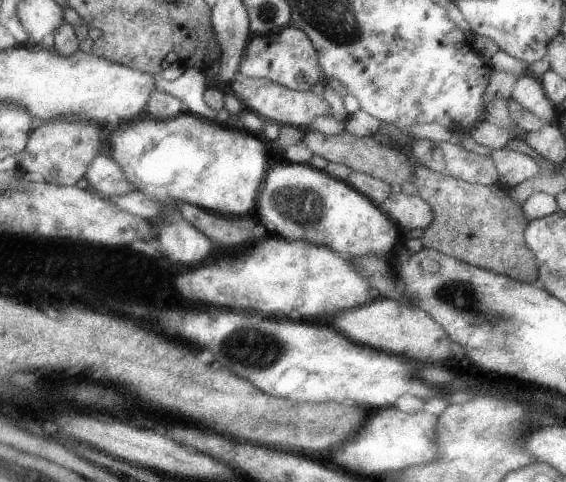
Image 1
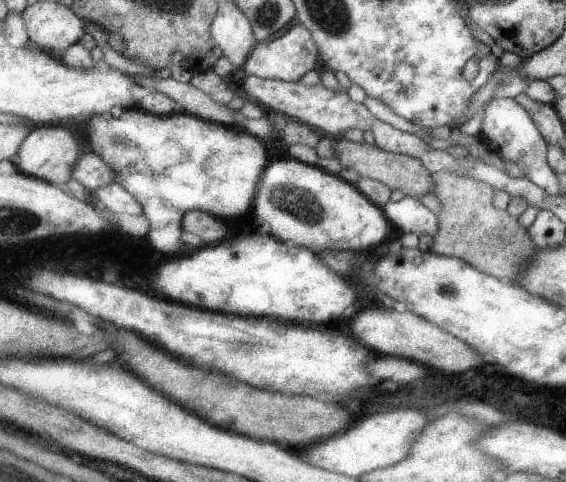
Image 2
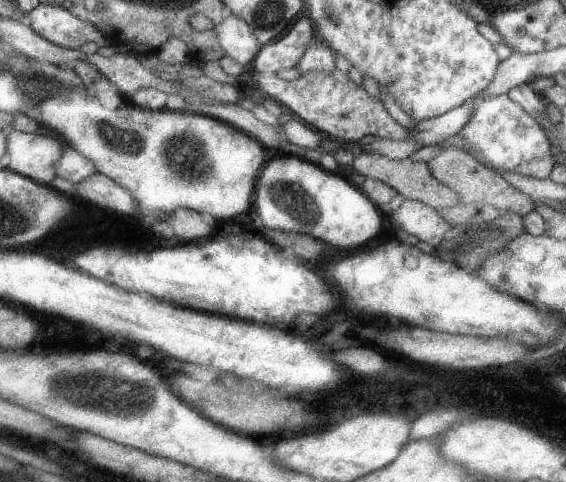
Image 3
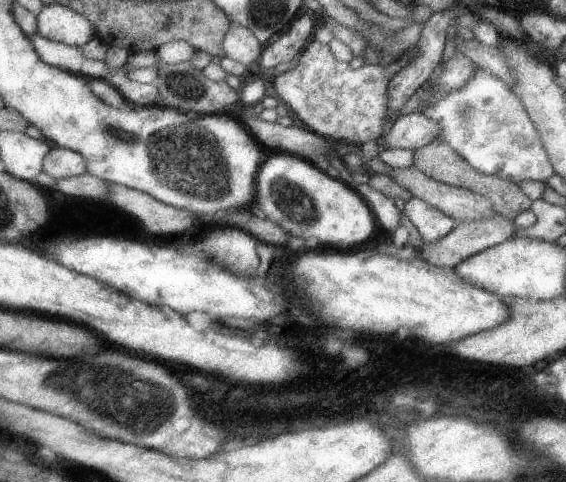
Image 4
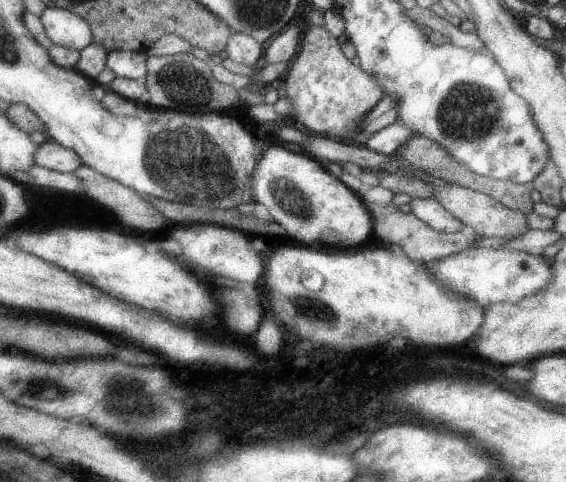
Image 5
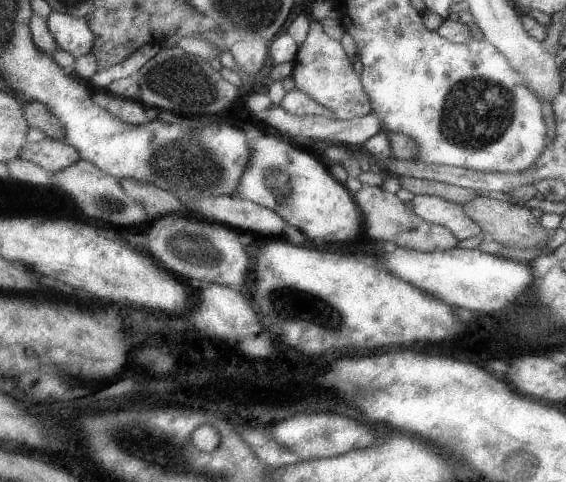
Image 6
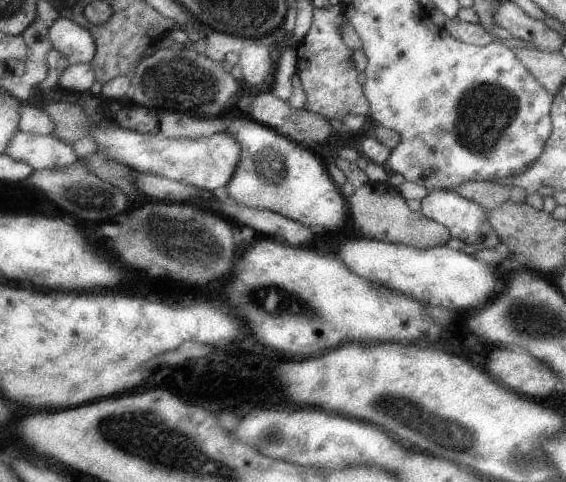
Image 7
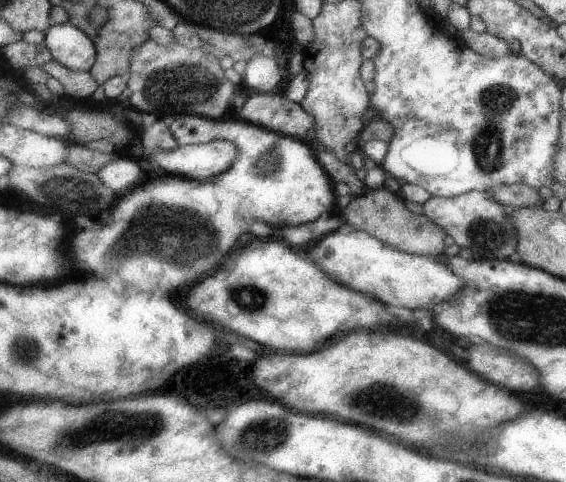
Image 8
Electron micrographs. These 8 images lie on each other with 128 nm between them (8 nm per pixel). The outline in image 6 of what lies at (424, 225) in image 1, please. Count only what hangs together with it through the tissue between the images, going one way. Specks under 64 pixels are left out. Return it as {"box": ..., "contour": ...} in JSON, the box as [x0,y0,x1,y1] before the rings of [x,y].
{"box":[412,195,488,241],"contour":[[[417,195],[412,202],[414,212],[418,216],[428,222],[449,228],[459,241],[475,236],[488,239],[485,231],[464,212],[464,206],[460,203],[430,195]]]}

